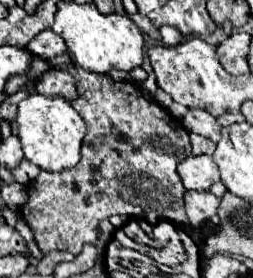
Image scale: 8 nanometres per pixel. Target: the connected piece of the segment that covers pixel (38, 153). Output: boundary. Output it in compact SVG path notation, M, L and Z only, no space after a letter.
M32 93L18 103L16 123L24 157L40 169L56 173L70 169L80 161L80 145L86 133L86 123L66 99L50 99Z

